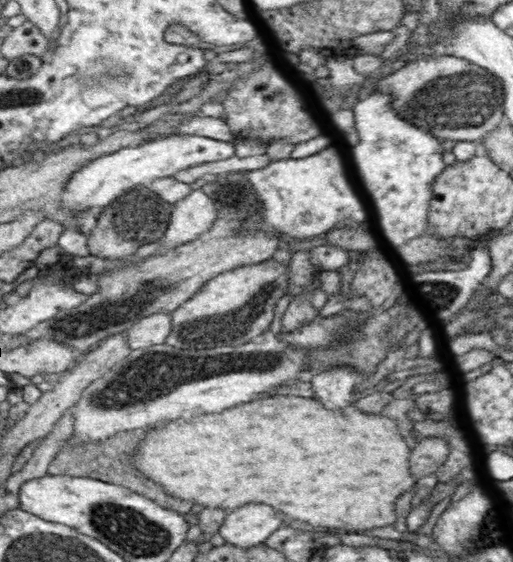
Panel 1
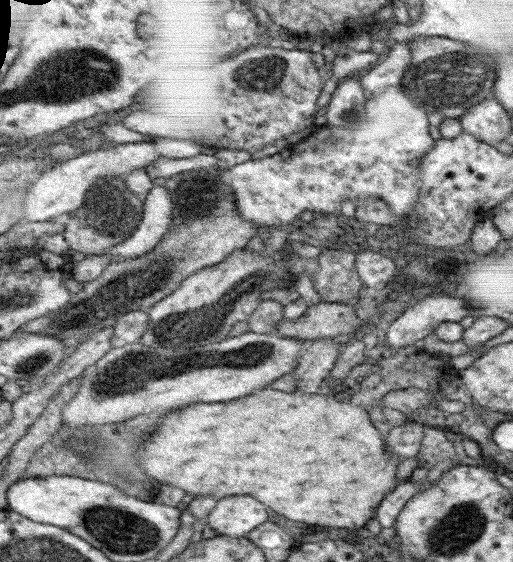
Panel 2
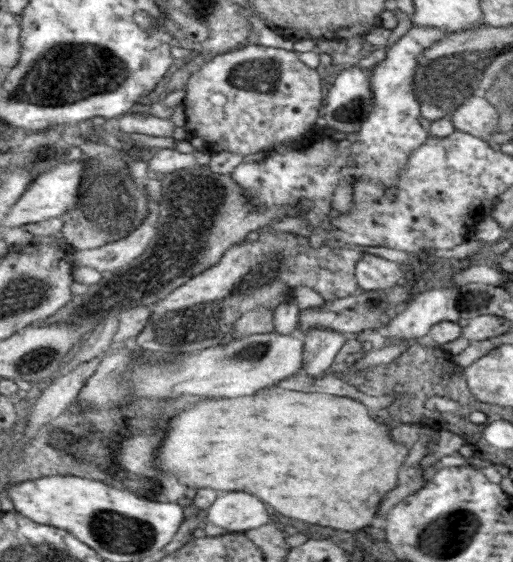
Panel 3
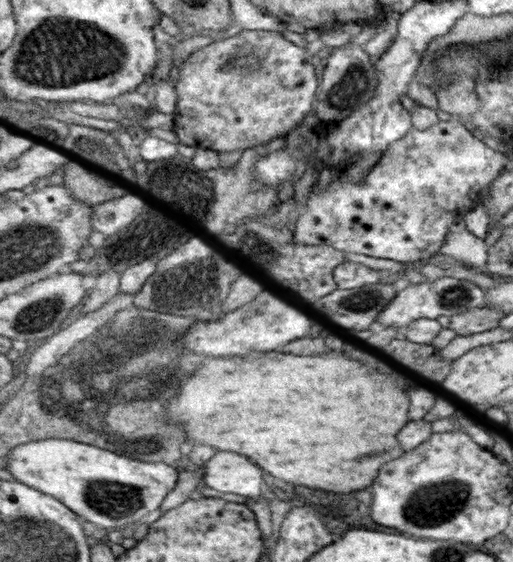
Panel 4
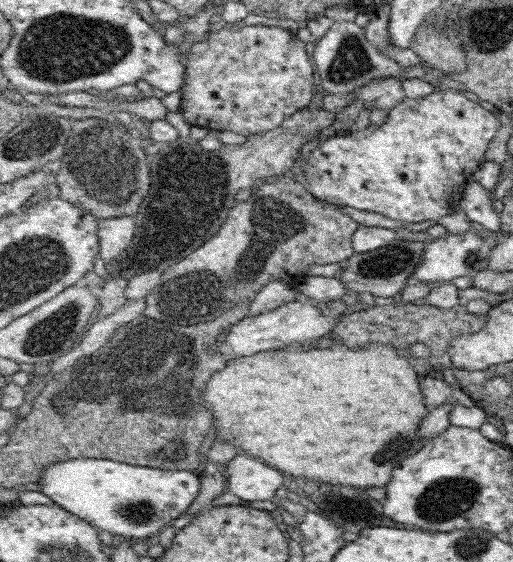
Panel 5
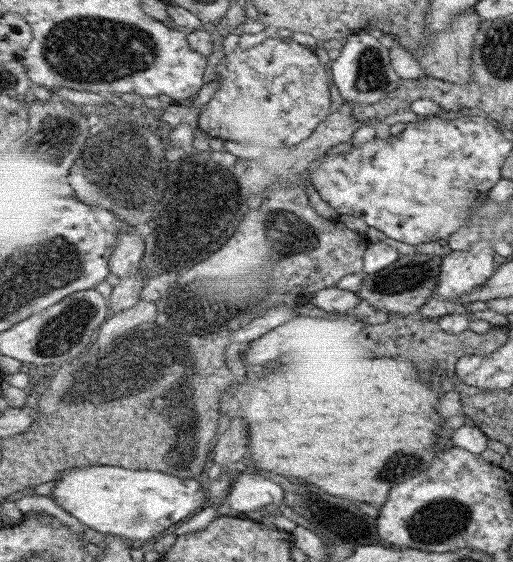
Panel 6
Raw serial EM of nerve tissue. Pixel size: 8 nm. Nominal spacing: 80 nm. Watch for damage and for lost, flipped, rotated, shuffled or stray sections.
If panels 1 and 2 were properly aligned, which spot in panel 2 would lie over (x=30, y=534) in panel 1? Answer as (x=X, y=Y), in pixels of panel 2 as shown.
(x=19, y=535)

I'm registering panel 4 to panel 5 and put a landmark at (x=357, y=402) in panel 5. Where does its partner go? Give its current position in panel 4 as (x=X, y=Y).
(x=343, y=403)

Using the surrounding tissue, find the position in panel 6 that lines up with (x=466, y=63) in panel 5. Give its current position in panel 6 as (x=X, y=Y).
(x=487, y=86)

